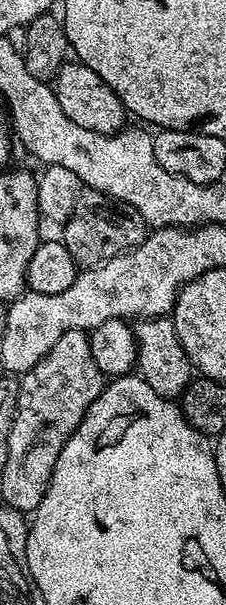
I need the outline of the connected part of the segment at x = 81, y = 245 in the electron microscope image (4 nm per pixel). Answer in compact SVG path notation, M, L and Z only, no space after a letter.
M82 186L75 201L75 209L69 220L63 224L63 231L67 253L71 253L78 268L88 269L106 263L113 255L120 255L130 247L140 245L147 234L147 224L131 204L122 203L119 199L110 199L101 191Z

